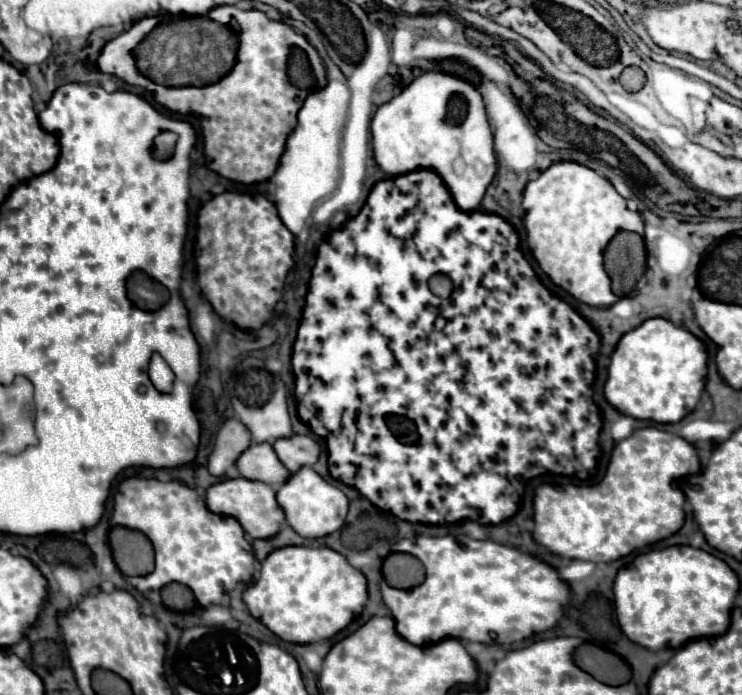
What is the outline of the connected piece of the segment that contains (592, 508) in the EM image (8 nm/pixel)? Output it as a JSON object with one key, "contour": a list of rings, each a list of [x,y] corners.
{"contour":[[[656,427],[640,429],[614,445],[606,475],[598,485],[536,487],[532,537],[538,545],[566,559],[592,563],[616,561],[670,537],[682,527],[684,493],[678,487],[678,479],[698,471],[700,459],[686,439]]]}

